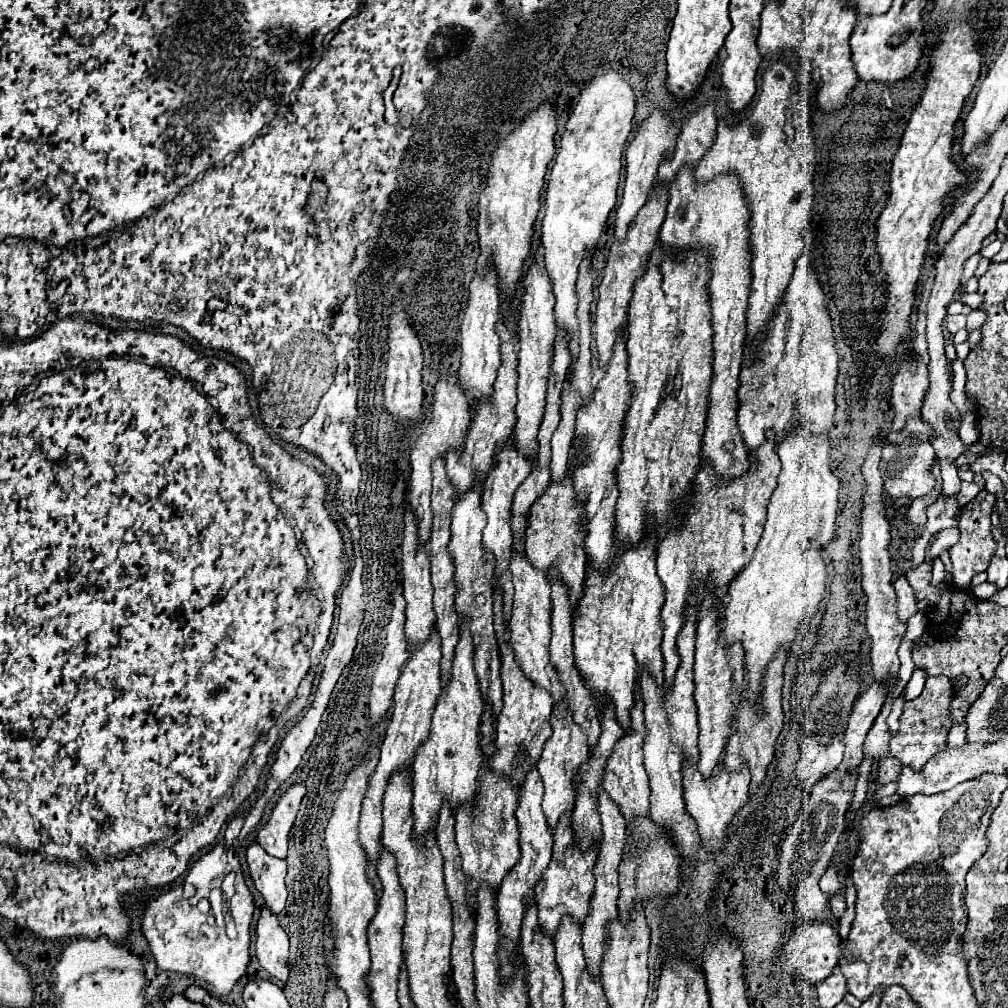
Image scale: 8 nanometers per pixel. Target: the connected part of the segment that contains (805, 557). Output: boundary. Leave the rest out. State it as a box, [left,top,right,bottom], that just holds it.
[724,426,840,700]

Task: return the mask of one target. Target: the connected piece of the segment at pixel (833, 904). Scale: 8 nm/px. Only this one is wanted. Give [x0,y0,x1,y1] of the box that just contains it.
[830,892,846,918]

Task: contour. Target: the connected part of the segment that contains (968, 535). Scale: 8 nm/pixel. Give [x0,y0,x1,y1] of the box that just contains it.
[950,492,996,590]

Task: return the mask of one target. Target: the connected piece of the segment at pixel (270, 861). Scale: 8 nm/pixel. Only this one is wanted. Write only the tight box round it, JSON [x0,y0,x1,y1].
[246,842,286,914]

